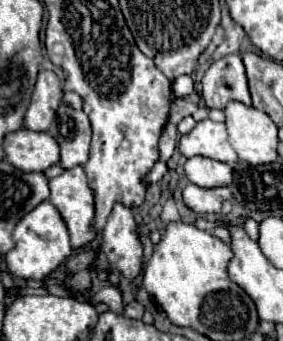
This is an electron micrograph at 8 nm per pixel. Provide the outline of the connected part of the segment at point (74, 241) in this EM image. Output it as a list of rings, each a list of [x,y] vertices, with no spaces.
[[[75,166],[65,170],[61,176],[49,180],[51,196],[49,200],[61,212],[73,250],[85,248],[89,242],[97,238],[95,228],[95,196],[89,188],[83,166]]]

